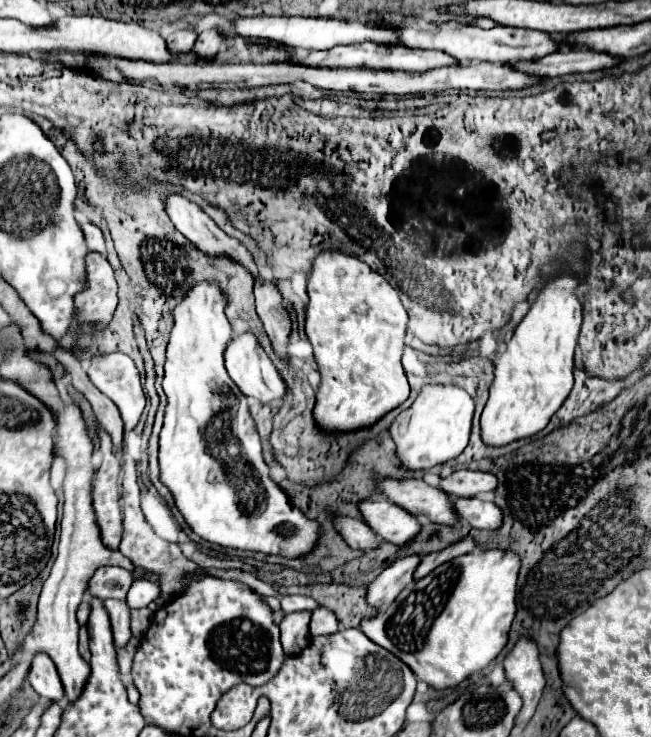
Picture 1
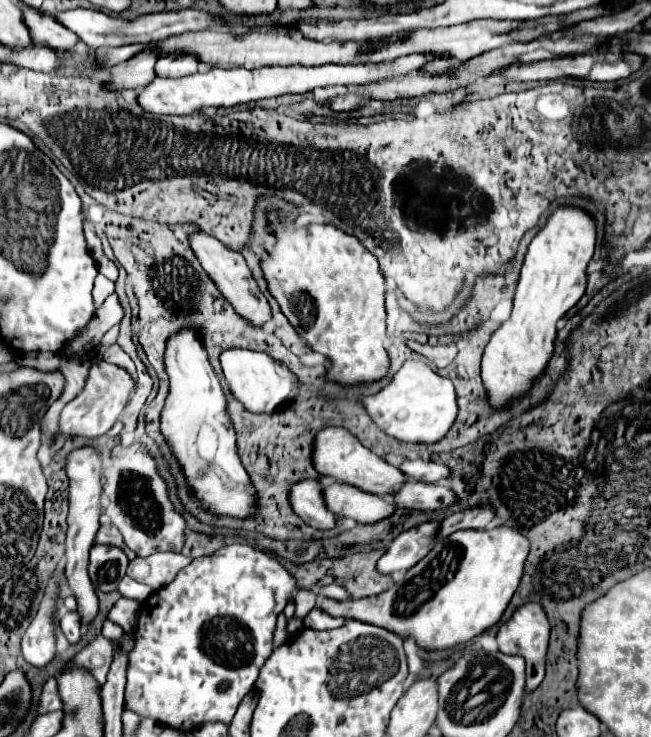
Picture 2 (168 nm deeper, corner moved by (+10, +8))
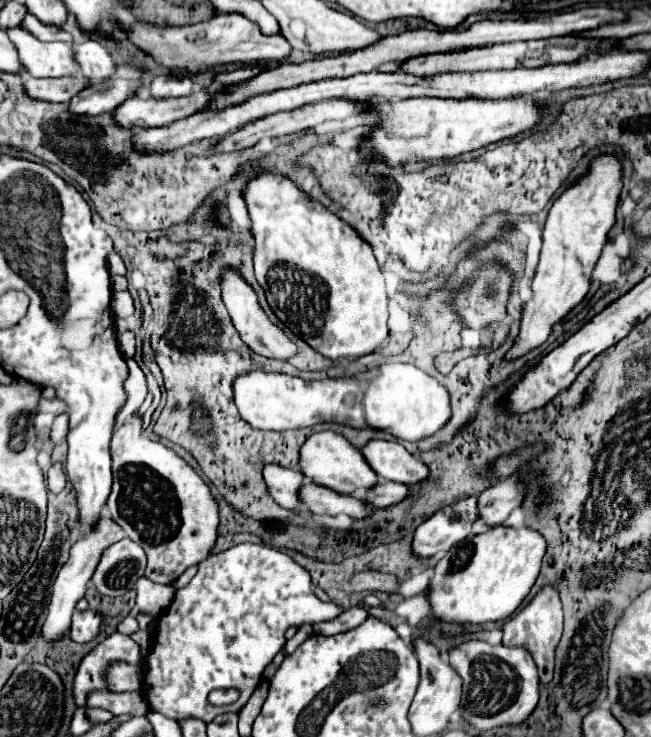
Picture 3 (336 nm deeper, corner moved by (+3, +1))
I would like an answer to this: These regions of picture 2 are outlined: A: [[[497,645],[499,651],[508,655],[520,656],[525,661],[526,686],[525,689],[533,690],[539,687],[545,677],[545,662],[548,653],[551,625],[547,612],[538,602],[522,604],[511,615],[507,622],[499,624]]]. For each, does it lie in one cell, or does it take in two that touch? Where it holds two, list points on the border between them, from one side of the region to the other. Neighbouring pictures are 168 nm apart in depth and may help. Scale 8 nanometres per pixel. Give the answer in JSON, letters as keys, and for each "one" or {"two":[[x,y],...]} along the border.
{"A":"one"}

